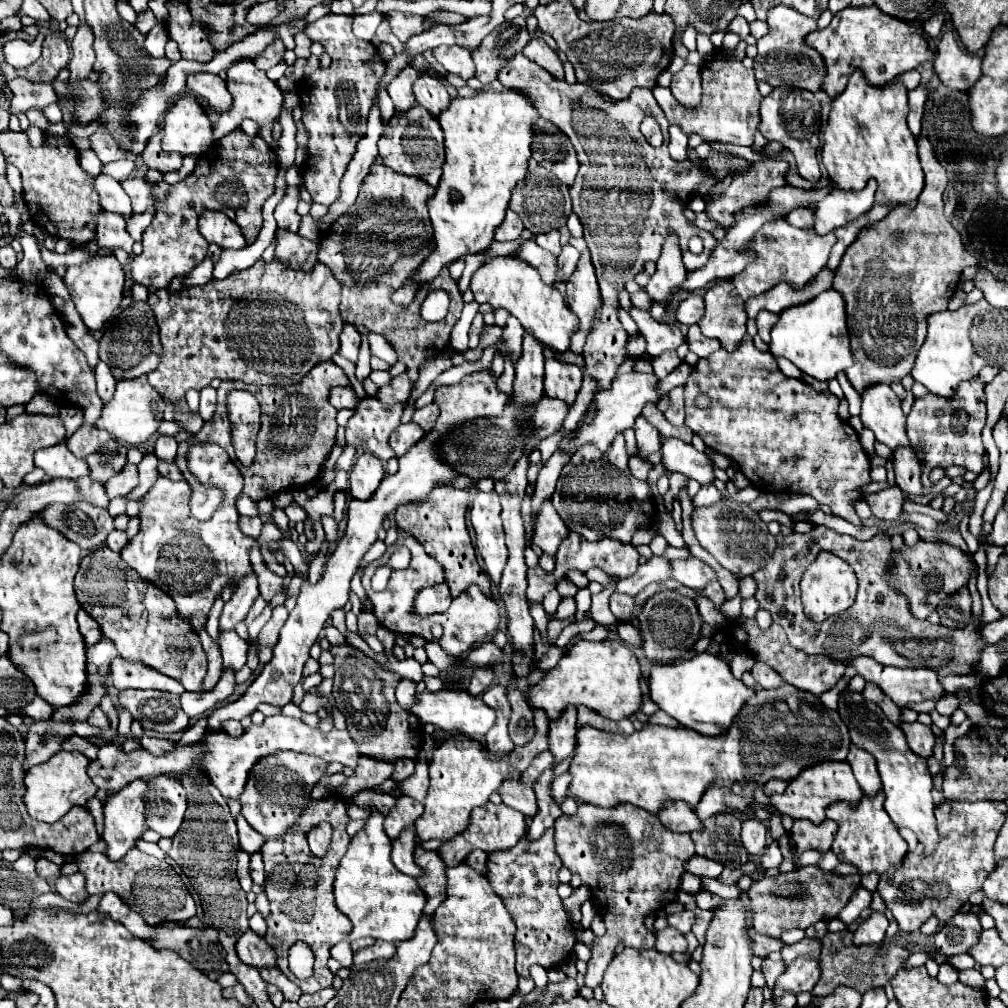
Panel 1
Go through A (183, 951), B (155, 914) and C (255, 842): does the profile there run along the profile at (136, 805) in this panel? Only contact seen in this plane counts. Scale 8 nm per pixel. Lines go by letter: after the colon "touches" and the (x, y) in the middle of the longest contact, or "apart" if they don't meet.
A: apart
B: touches (118, 859)
C: apart

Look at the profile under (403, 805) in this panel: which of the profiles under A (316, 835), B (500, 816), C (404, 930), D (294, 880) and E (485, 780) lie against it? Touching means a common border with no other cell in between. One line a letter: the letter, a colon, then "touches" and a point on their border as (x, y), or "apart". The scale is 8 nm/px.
A: apart
B: apart
C: touches (385, 830)
D: apart
E: touches (420, 815)

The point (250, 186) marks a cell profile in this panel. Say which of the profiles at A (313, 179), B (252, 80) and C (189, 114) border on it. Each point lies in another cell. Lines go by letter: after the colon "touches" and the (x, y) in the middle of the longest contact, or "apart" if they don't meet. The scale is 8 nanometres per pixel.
A: apart
B: touches (266, 143)
C: touches (208, 149)

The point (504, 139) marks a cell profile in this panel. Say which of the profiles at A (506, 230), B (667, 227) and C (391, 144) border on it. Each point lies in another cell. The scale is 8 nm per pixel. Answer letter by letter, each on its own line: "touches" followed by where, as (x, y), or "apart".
A: touches (499, 224)
B: touches (527, 95)
C: touches (444, 150)

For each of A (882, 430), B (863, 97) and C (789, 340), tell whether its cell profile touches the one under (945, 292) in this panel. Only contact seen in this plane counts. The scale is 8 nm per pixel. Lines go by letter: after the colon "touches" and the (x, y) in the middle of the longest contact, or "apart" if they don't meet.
A: touches (873, 384)
B: touches (923, 175)
C: touches (846, 309)

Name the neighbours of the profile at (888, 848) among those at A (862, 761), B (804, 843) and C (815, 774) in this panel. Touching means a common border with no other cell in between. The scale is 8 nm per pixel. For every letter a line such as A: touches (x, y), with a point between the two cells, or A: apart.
A: touches (872, 795)
B: touches (836, 830)
C: touches (841, 800)

